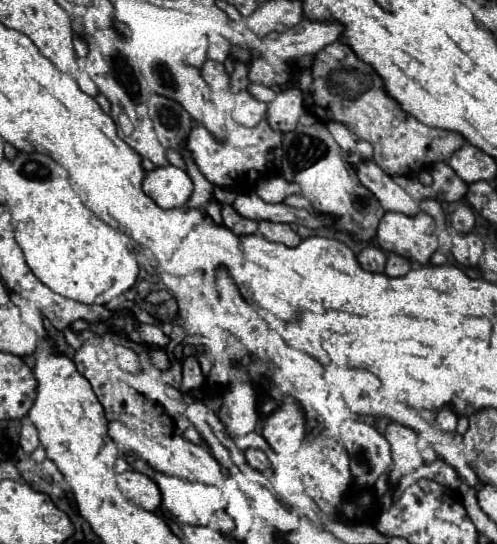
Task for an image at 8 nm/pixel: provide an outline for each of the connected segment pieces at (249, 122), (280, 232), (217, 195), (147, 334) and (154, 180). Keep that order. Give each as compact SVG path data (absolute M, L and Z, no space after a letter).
M242 89L240 93L236 93L236 107L234 107L234 121L244 125L244 127L254 127L262 121L262 117L266 115L266 103L254 99L248 89Z
M260 221L258 223L258 233L262 237L266 237L268 241L276 241L276 243L284 243L288 247L296 247L300 243L300 237L290 229L290 225L286 223L268 223L268 221Z
M214 187L214 199L220 203L228 203L232 205L236 199L236 193L232 189L224 189L224 187Z
M140 325L138 329L132 331L132 339L136 343L146 343L146 345L158 345L158 347L164 347L168 345L168 337L162 333L160 327L156 325Z
M174 165L156 167L144 179L144 193L152 197L162 209L182 207L192 195L192 179L184 169Z

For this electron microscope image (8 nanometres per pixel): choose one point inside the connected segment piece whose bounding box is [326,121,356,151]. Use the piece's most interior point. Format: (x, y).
(344, 138)

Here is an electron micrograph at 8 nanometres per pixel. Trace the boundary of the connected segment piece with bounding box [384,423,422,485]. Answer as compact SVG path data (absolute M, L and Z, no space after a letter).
M390 423L384 431L384 437L388 439L392 447L392 457L396 459L396 465L390 473L390 483L396 485L398 479L422 465L420 453L416 449L418 435L410 427L404 427L400 423Z

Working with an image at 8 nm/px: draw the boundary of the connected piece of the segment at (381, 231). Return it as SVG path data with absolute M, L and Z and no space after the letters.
M386 211L378 225L378 241L384 251L404 255L424 265L438 249L436 225L426 211L418 211L412 217Z

